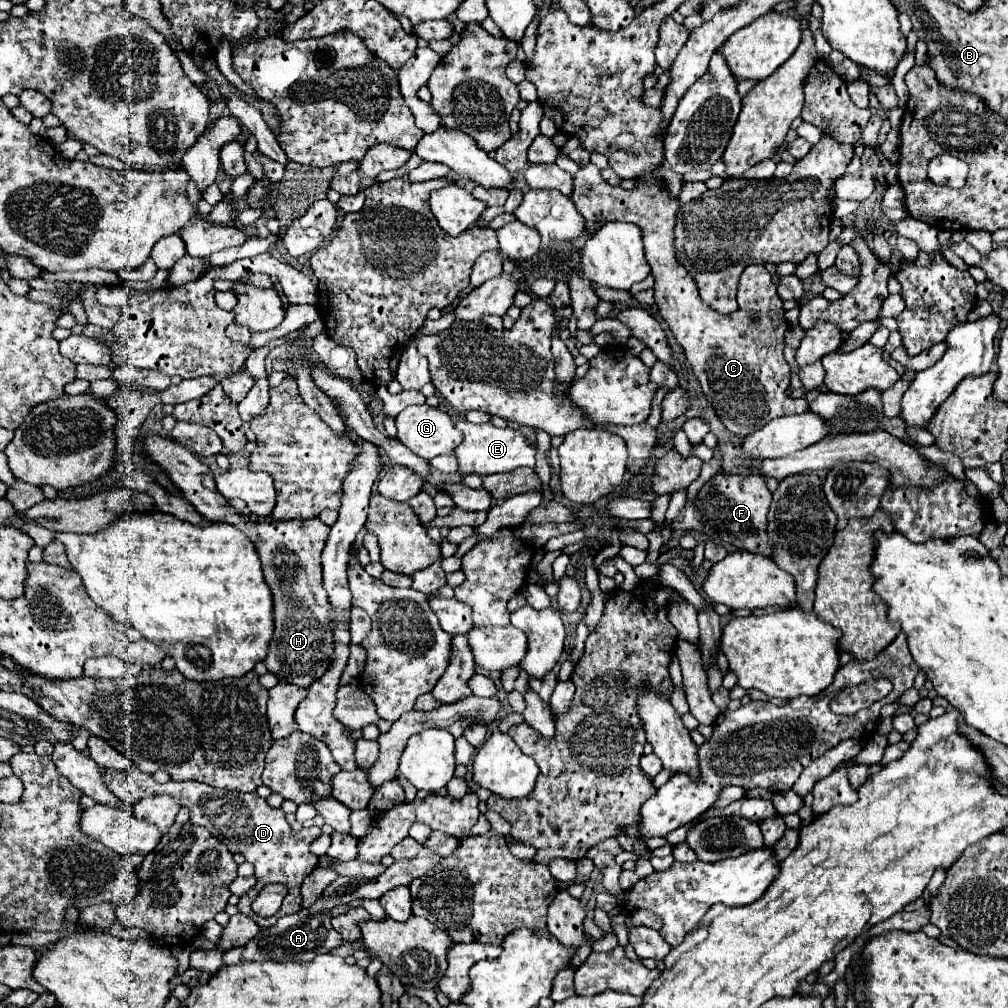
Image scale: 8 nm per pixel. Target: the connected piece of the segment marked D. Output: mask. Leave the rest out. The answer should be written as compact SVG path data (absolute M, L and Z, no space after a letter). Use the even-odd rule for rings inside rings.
M133 768L133 772L129 772L125 776L123 784L121 784L121 772L117 772L117 770L109 772L107 784L119 800L123 800L131 806L135 806L143 798L157 796L157 794L169 794L169 796L181 798L181 806L189 808L189 816L191 816L193 824L207 828L211 834L215 834L215 838L219 838L223 844L227 844L235 854L237 852L243 854L245 860L255 866L257 884L241 896L241 902L237 904L237 908L239 908L239 912L247 914L249 918L255 918L255 922L261 928L273 926L279 918L283 918L287 914L295 914L295 912L301 910L299 888L301 888L303 880L313 872L315 862L317 862L317 856L309 852L309 844L321 834L321 828L311 826L311 828L303 828L299 832L291 830L291 826L285 820L285 812L281 808L277 808L277 810L271 808L265 802L265 798L261 798L257 792L251 792L251 794L221 792L219 796L213 796L213 788L209 792L209 786L205 786L205 784L199 784L199 782L159 784L159 782L153 780L151 774L143 774L137 768ZM267 884L285 884L289 888L289 900L281 904L277 914L273 914L269 918L263 918L263 916L253 912L251 904Z

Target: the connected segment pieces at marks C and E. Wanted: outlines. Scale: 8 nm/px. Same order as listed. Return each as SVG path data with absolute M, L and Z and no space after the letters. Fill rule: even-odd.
M595 164L581 166L573 178L571 200L593 234L609 220L627 220L641 228L645 258L655 278L653 290L659 314L669 324L675 340L683 346L707 402L715 408L727 430L737 436L747 436L777 416L803 414L805 410L793 410L791 400L785 396L789 366L783 358L783 334L789 328L789 322L785 322L783 302L777 296L771 274L761 264L751 264L743 270L739 278L737 312L719 314L703 304L697 282L675 258L675 222L681 204L659 178L661 168L663 166L655 166L637 176L635 188L625 190L607 184Z
M461 420L455 424L463 432L463 442L455 448L455 458L457 458L457 474L461 478L469 474L477 476L489 476L497 472L511 472L519 466L535 466L535 448L529 446L521 430L515 428L497 428L491 422L489 424L471 424L467 420Z

